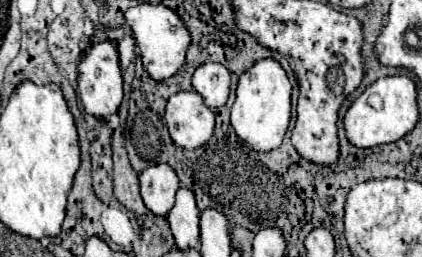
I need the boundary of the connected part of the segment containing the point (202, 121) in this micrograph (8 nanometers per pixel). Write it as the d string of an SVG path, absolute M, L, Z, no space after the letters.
M178 91L170 95L164 119L172 141L184 149L204 145L214 131L214 113L196 91Z

